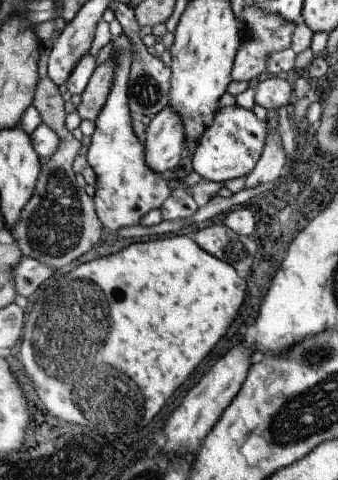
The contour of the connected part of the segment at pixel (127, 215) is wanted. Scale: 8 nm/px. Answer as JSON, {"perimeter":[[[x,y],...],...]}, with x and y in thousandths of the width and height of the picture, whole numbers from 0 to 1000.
{"perimeter":[[[364,69],[331,81],[325,110],[337,125],[331,175],[296,235],[278,250],[278,273],[251,329],[281,365],[278,404],[269,413],[278,446],[302,473],[343,483],[358,473],[402,471],[444,438],[464,438],[497,413],[503,396],[473,363],[438,354],[426,342],[423,296],[391,275],[391,240],[373,217],[373,167],[385,144],[385,88]]]}

